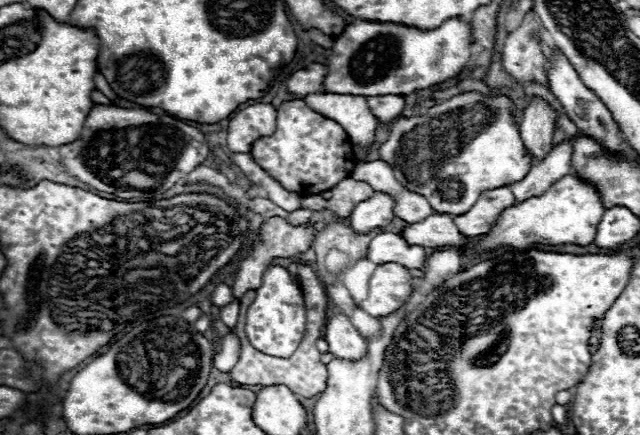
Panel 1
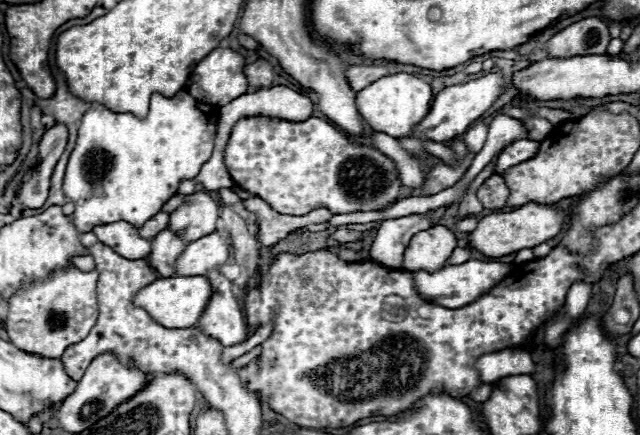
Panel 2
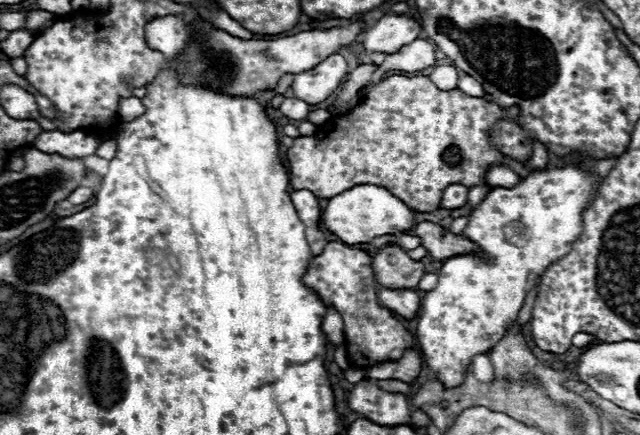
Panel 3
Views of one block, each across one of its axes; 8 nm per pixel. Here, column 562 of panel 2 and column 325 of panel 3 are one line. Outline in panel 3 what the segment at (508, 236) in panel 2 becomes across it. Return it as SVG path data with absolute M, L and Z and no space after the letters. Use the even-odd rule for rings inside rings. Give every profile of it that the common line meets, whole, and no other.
M358 184L328 200L328 206L322 212L322 224L346 244L362 244L372 242L376 236L410 232L416 226L414 214L416 212L400 198L396 198L388 188L374 184Z

